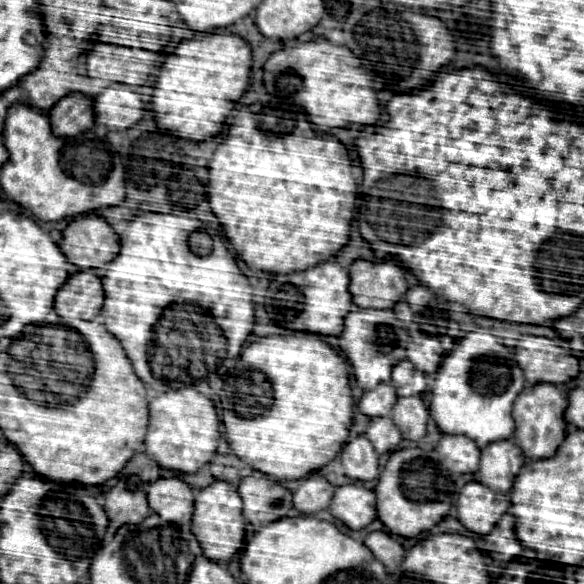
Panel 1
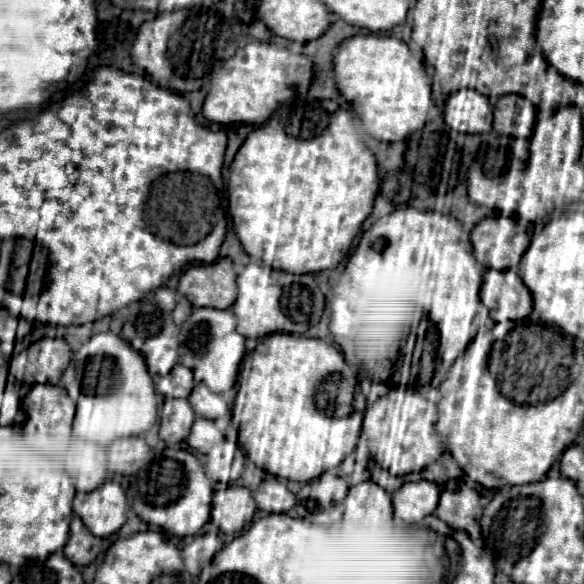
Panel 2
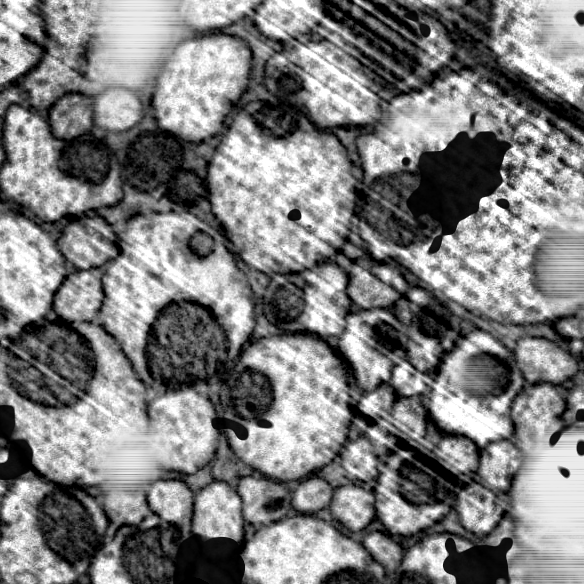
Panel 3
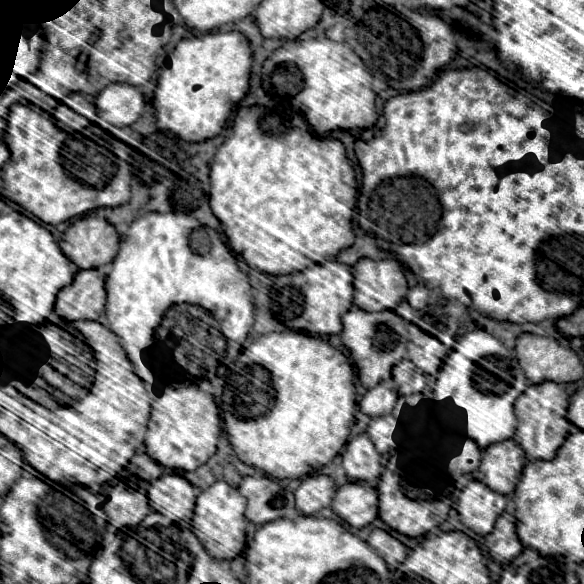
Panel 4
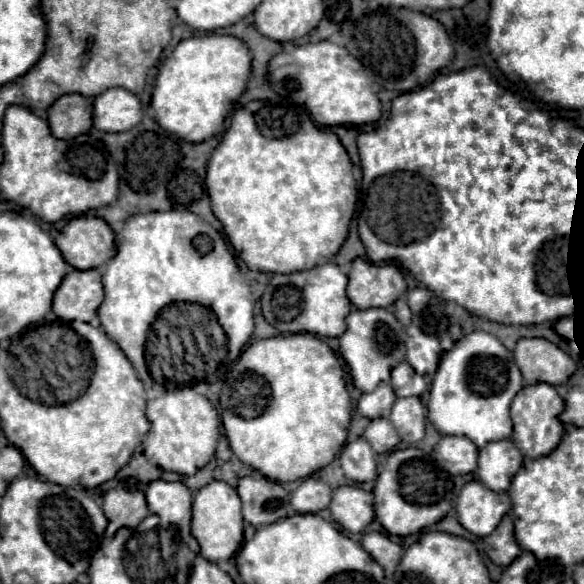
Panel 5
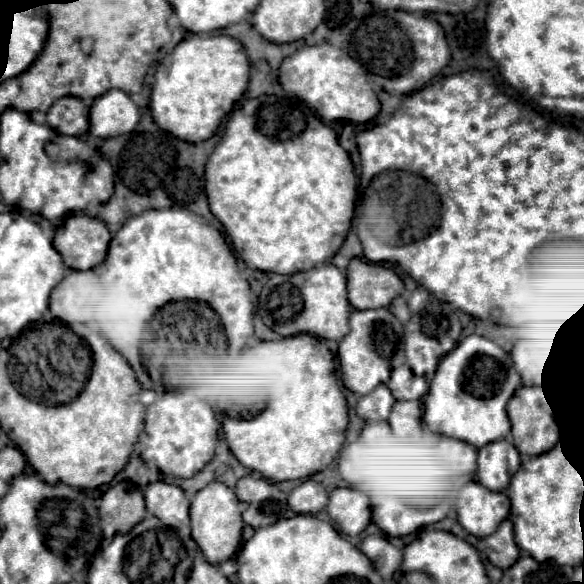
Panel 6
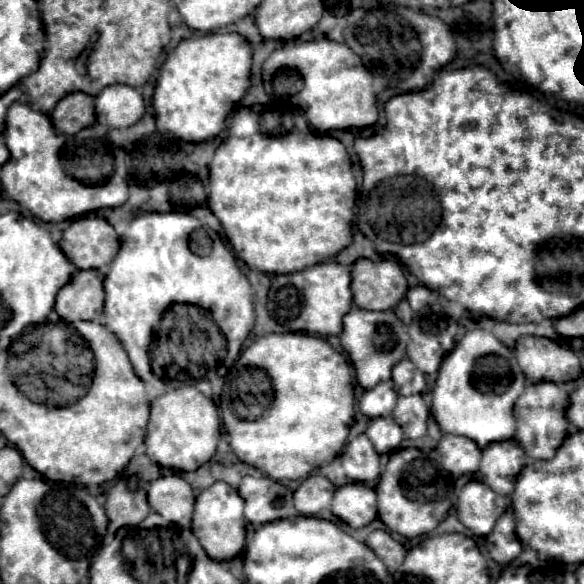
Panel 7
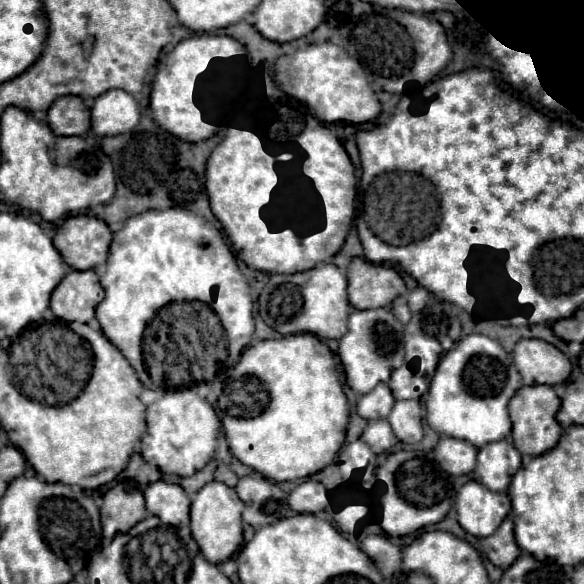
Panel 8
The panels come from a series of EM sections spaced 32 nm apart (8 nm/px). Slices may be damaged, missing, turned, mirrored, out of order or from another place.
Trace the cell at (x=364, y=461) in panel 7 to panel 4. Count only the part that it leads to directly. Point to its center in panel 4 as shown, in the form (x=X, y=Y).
(x=361, y=460)

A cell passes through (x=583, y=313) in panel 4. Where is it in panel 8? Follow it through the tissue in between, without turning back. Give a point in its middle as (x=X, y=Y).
(x=579, y=328)

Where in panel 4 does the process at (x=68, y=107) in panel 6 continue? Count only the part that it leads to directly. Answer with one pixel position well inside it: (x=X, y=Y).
(x=77, y=112)

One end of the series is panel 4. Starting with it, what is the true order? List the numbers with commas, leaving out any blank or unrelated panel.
4, 7, 1, 3, 5, 2, 8, 6

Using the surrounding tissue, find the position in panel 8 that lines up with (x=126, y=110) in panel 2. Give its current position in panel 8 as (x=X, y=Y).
(x=457, y=110)

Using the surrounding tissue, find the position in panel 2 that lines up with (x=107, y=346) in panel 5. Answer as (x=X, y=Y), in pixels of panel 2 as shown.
(x=476, y=346)

